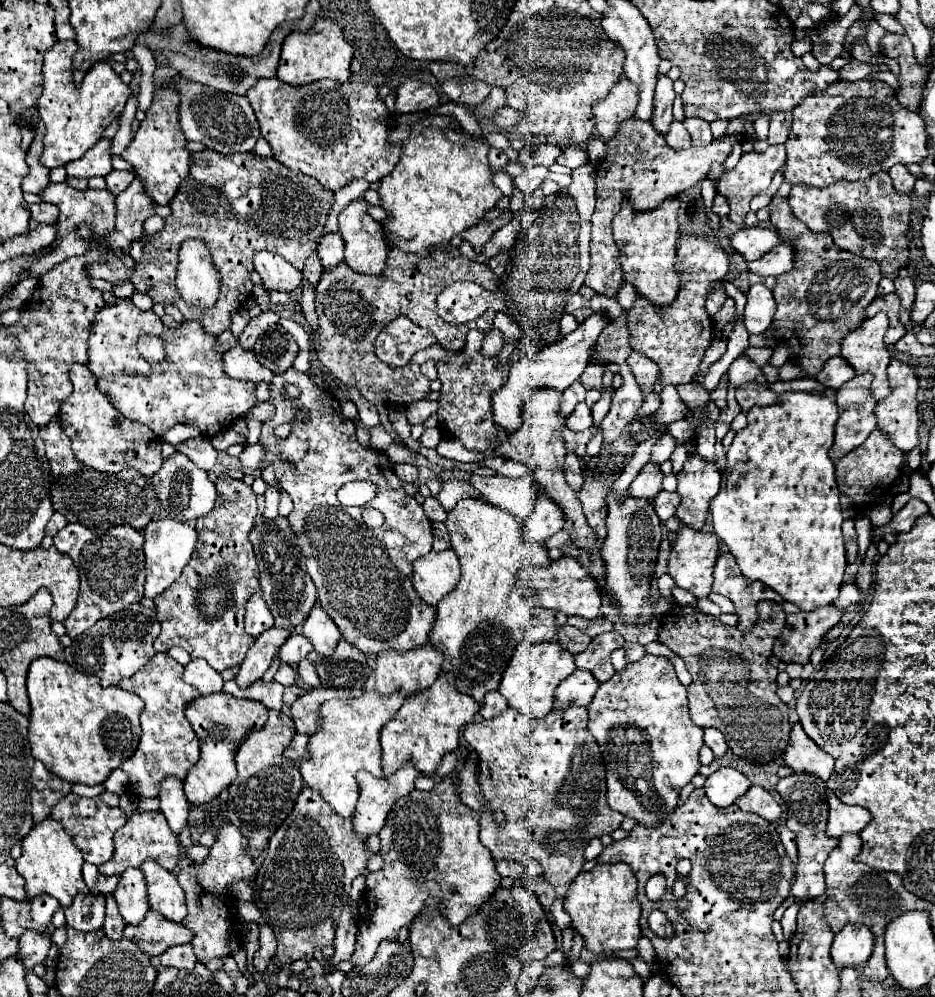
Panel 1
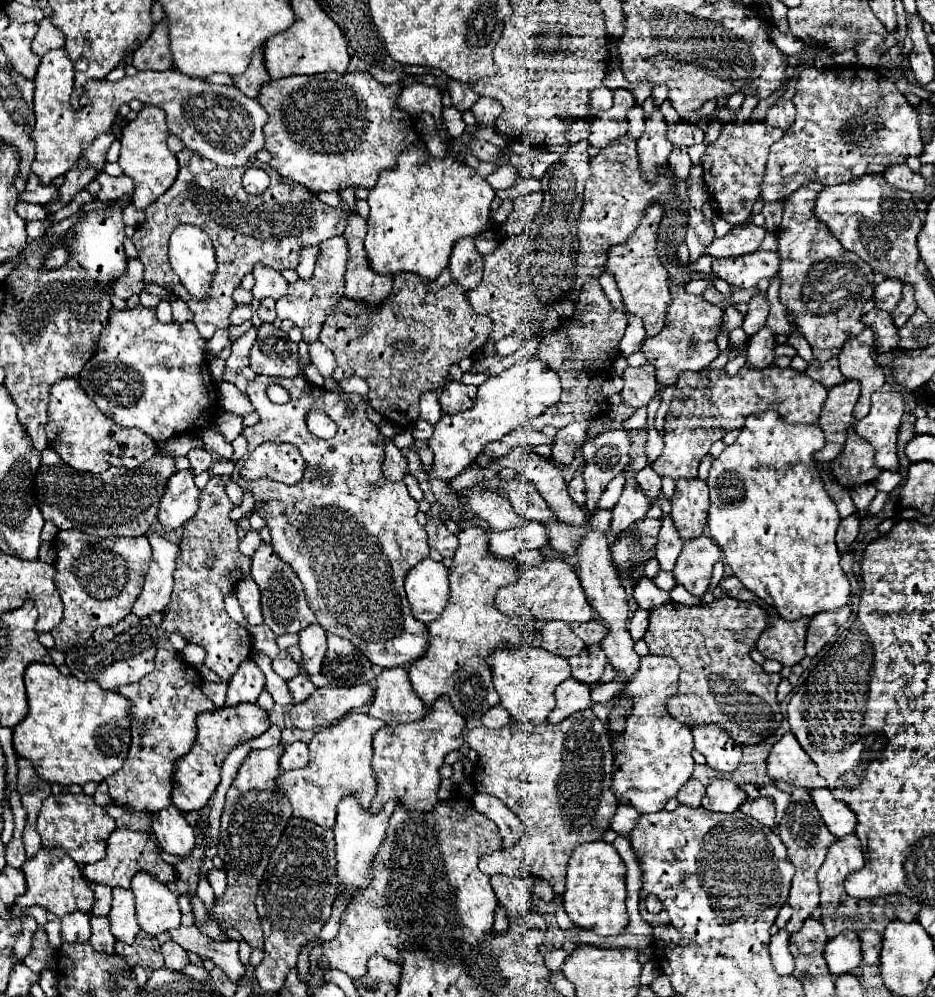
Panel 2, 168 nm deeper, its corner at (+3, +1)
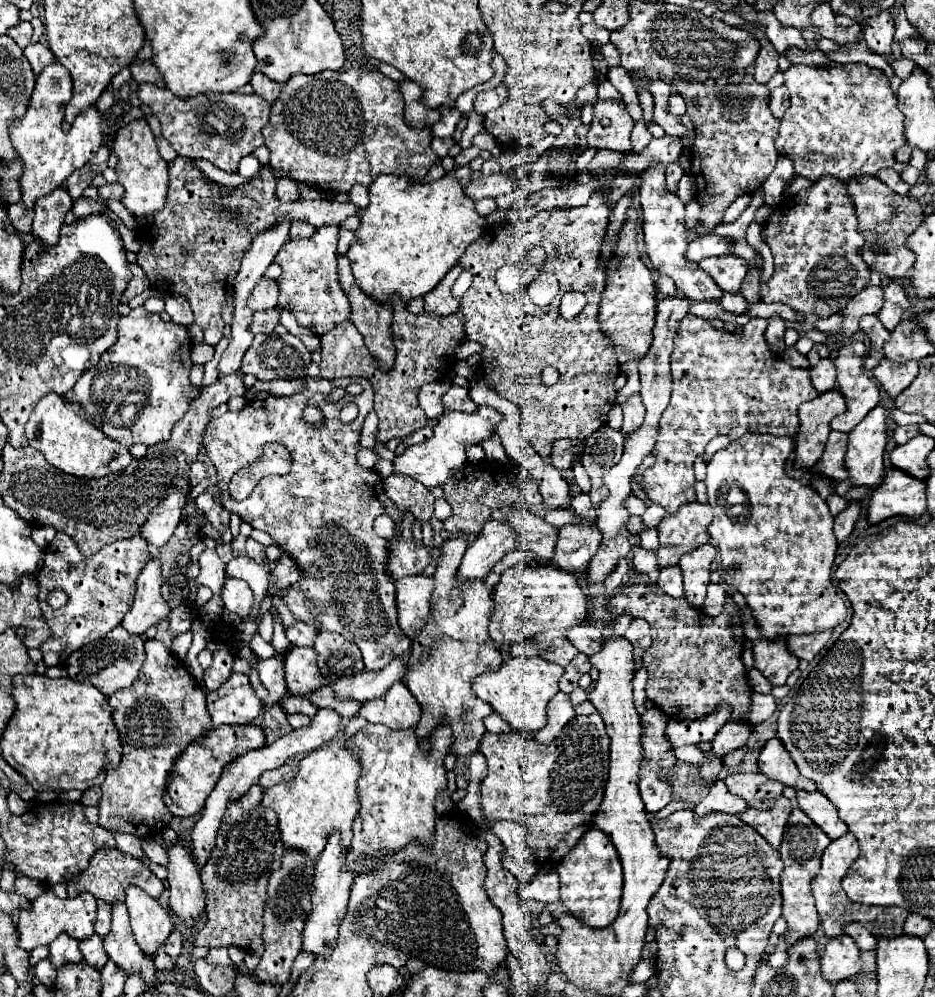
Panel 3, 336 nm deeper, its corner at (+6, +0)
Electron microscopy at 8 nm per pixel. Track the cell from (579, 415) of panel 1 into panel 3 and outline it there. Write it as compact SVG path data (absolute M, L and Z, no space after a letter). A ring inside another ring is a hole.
M556 440L554 442L554 448L552 448L552 466L556 470L568 470L572 466L572 458L574 458L574 452L572 452L572 444L570 440Z

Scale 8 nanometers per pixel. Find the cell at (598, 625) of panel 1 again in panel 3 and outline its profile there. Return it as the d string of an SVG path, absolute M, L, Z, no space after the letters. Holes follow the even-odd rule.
M584 622L580 626L570 628L566 638L578 648L578 652L592 656L602 646L602 628L604 628L604 622L596 622L596 624Z

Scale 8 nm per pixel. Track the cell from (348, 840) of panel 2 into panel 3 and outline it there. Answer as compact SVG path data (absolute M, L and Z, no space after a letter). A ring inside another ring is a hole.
M334 834L328 838L326 848L316 862L314 880L312 880L312 888L310 888L312 910L310 910L310 916L306 918L306 928L302 930L302 952L314 954L314 958L330 956L330 948L334 948L334 944L338 940L338 926L340 926L340 922L346 914L346 908L348 908L354 872L344 870L344 866L342 866L344 860L346 860L346 852L342 852L340 836Z

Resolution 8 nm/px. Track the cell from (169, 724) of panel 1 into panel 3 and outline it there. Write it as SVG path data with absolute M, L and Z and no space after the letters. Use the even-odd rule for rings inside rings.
M146 640L144 652L146 652L146 658L134 684L126 690L118 690L116 694L108 698L112 706L114 726L118 730L124 754L120 758L120 764L108 770L106 780L100 786L102 798L98 802L98 810L100 810L98 826L110 830L112 834L124 832L138 838L152 838L164 832L166 824L170 824L172 820L172 812L162 802L162 796L166 792L168 776L172 774L174 762L178 760L178 756L184 752L188 744L200 740L212 728L212 720L206 710L206 694L202 686L192 678L186 664L176 654L172 654L160 640Z

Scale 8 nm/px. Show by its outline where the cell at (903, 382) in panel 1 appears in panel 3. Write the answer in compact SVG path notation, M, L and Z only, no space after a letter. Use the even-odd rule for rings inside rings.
M876 406L848 434L844 466L850 486L878 486L884 480L884 446L886 446L888 410Z

